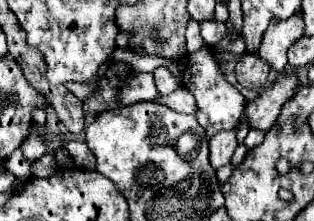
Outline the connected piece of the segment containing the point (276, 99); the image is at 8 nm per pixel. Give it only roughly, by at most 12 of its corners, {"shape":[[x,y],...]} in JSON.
{"shape":[[280,75],[246,105],[248,127],[268,131],[298,87]]}

